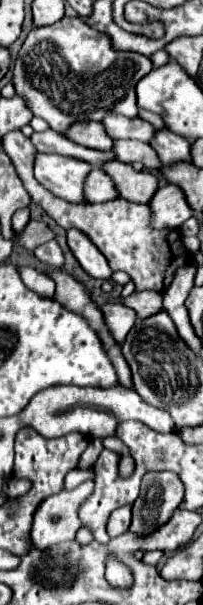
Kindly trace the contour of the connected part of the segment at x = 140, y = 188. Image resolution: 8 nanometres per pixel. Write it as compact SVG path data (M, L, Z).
M110 161L104 165L104 171L114 177L112 181L116 183L116 189L120 197L148 205L150 197L154 197L158 189L158 179L150 171L134 171L132 165L122 163L122 161Z

